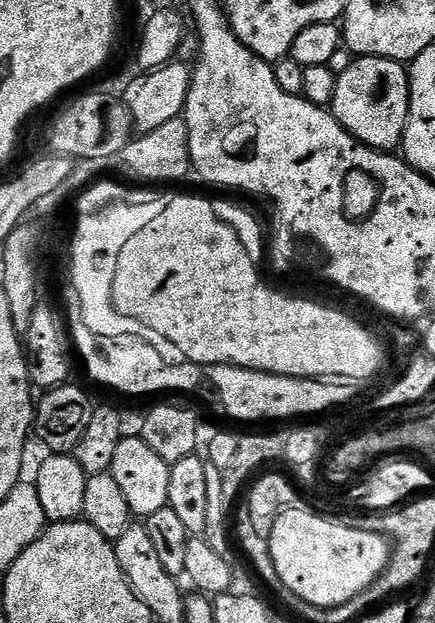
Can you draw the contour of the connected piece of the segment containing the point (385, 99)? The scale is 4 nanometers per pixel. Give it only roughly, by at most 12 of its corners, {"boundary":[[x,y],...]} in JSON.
{"boundary":[[358,57],[337,75],[331,113],[372,150],[400,147],[409,72]]}

